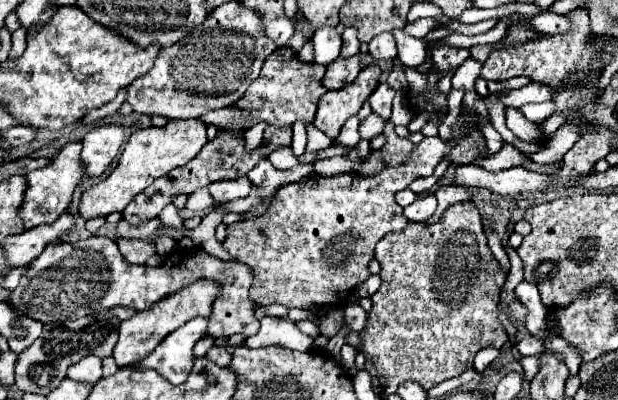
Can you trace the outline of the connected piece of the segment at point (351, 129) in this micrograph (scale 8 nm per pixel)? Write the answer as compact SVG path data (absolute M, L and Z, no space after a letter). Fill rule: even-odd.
M351 116L351 118L343 124L339 136L335 138L335 146L353 148L353 146L359 142L359 130L357 130L357 128L359 128L359 118L357 118L357 116Z

